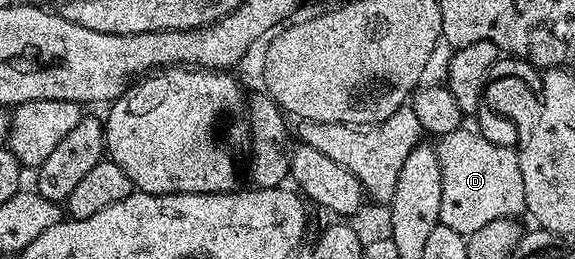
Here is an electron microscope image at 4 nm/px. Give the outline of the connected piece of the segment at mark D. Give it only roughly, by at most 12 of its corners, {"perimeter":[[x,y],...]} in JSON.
{"perimeter":[[436,141],[442,217],[468,235],[526,213],[519,150]]}

